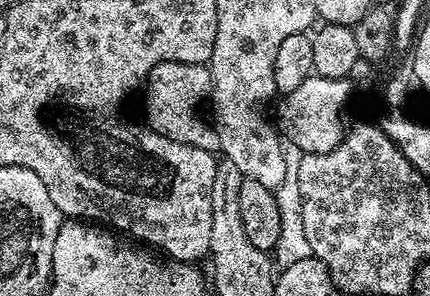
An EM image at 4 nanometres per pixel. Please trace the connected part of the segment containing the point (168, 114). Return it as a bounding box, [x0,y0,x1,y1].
[142,62,220,154]

